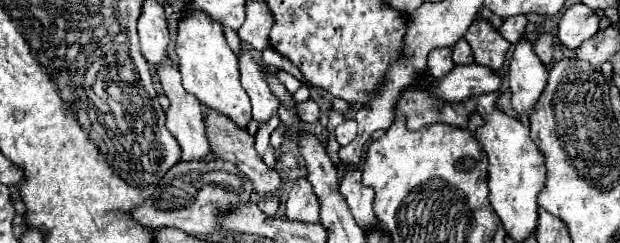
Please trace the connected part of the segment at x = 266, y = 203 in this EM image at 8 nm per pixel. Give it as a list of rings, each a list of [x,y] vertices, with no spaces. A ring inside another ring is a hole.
[[[272,195],[272,197],[262,197],[258,201],[258,207],[266,213],[266,215],[274,215],[278,211],[278,205],[280,205],[280,197]]]

